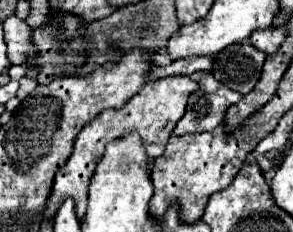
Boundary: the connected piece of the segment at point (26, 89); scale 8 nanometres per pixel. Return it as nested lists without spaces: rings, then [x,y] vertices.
[[[25,76],[19,80],[19,89],[17,91],[16,97],[22,101],[28,97],[36,88],[36,81]]]

